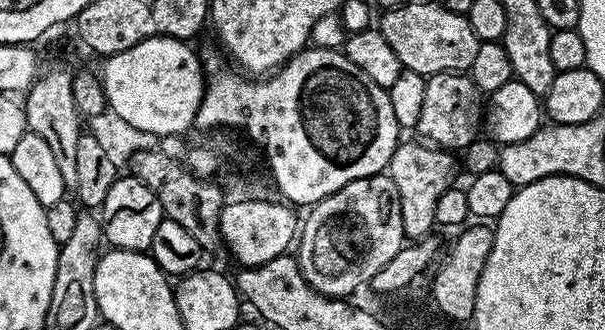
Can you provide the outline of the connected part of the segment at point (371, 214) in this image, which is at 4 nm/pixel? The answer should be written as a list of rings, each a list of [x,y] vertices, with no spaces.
[[[376,175],[357,179],[341,191],[329,195],[324,201],[310,206],[307,222],[302,222],[301,232],[297,237],[297,260],[303,277],[318,293],[327,297],[347,299],[354,289],[366,286],[379,272],[401,251],[405,244],[403,224],[401,223],[401,199],[397,195],[397,187],[390,175]]]

